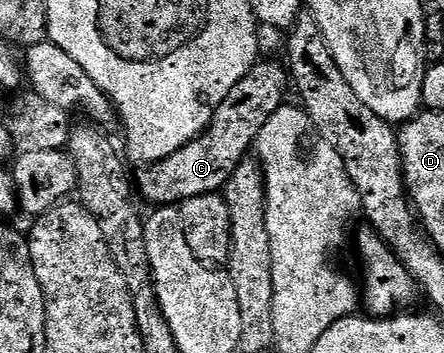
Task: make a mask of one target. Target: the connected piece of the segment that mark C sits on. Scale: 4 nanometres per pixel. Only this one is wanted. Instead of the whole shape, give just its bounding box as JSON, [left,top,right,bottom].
[134,60,290,207]

